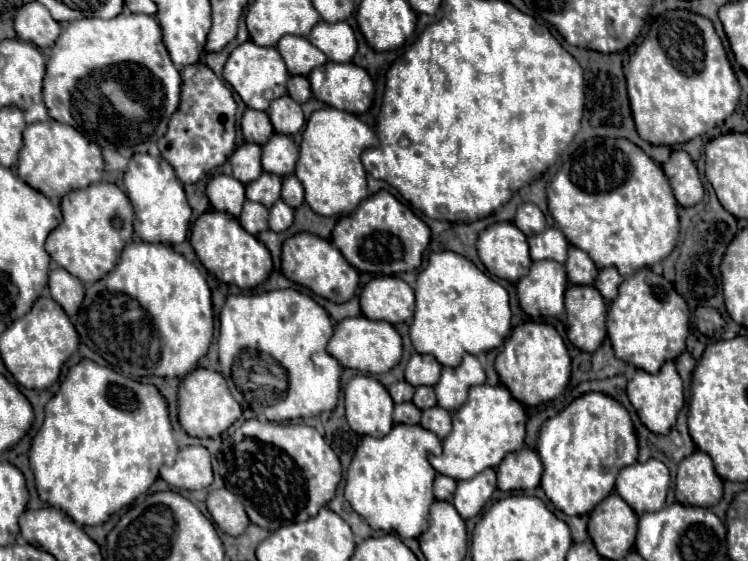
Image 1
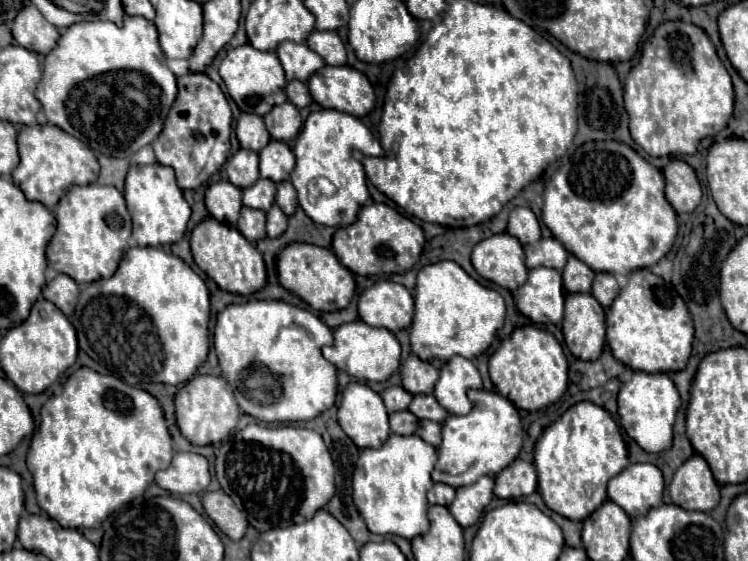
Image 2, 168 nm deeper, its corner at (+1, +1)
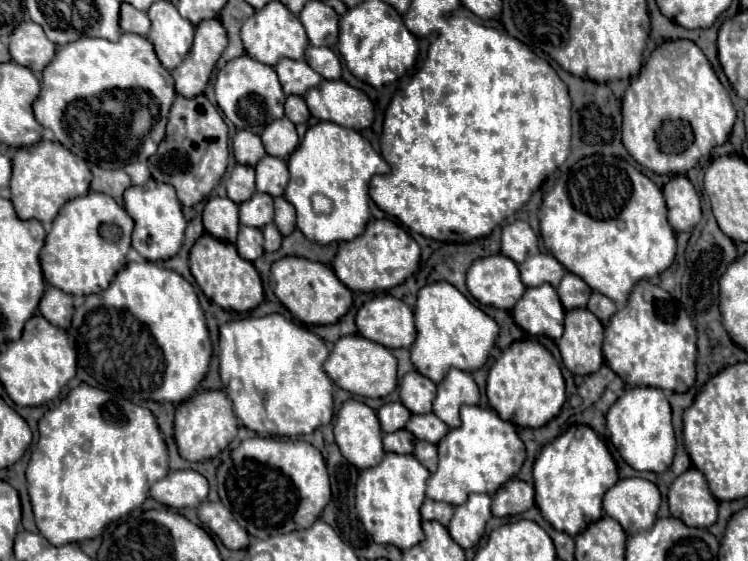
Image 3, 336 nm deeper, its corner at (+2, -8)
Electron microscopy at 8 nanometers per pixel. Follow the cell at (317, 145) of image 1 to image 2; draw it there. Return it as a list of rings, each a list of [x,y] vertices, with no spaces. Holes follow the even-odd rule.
[[[321,109],[307,117],[293,147],[297,165],[291,173],[291,183],[299,193],[299,205],[315,223],[347,227],[355,221],[359,207],[369,199],[367,177],[363,165],[353,159],[353,149],[359,149],[363,155],[385,155],[381,143],[363,125],[362,120],[353,115],[335,109]]]

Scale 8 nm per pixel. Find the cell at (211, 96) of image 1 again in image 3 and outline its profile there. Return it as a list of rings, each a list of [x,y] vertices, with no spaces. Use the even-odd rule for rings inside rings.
[[[204,94],[196,98],[176,96],[166,124],[166,138],[158,152],[150,156],[148,168],[154,180],[174,186],[182,206],[196,206],[218,186],[228,166],[228,128],[220,112],[208,102]]]

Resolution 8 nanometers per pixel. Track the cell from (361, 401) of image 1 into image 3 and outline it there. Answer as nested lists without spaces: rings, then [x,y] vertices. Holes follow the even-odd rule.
[[[348,400],[342,404],[334,424],[334,438],[342,456],[358,470],[382,462],[382,430],[376,412],[364,402]]]

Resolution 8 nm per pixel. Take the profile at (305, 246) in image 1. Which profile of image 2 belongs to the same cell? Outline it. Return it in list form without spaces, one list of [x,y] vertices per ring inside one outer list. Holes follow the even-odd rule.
[[[289,243],[281,253],[277,261],[279,271],[279,283],[307,301],[317,311],[339,311],[349,305],[349,301],[355,295],[355,279],[353,273],[347,271],[339,263],[339,259],[333,255],[333,251],[311,245],[311,243]]]

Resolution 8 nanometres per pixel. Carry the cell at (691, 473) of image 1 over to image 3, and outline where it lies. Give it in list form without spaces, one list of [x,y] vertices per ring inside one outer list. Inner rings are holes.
[[[696,468],[674,480],[668,492],[670,512],[692,528],[708,528],[718,518],[718,502],[708,490],[706,478]]]

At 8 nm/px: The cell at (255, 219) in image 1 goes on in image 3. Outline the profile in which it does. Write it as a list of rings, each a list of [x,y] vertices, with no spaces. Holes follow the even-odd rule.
[[[240,226],[236,248],[238,248],[238,254],[240,254],[244,260],[254,262],[256,258],[260,258],[260,256],[264,254],[262,244],[264,244],[264,238],[262,238],[262,232],[260,232],[258,228]]]

